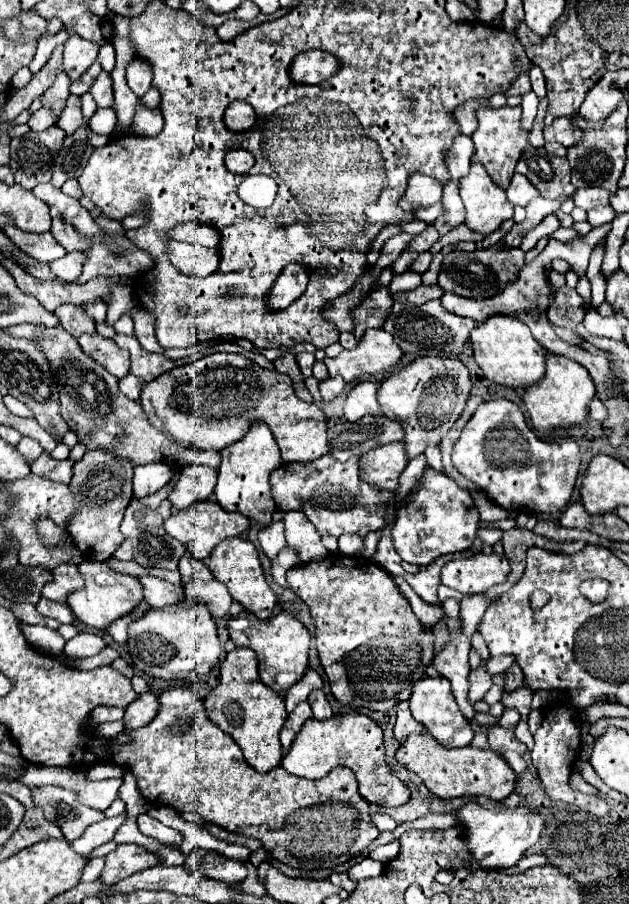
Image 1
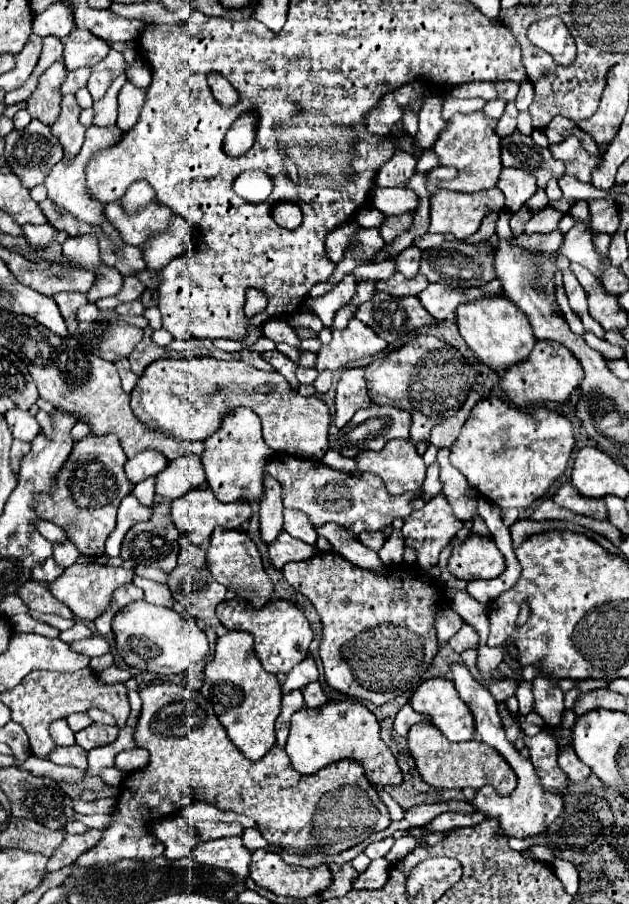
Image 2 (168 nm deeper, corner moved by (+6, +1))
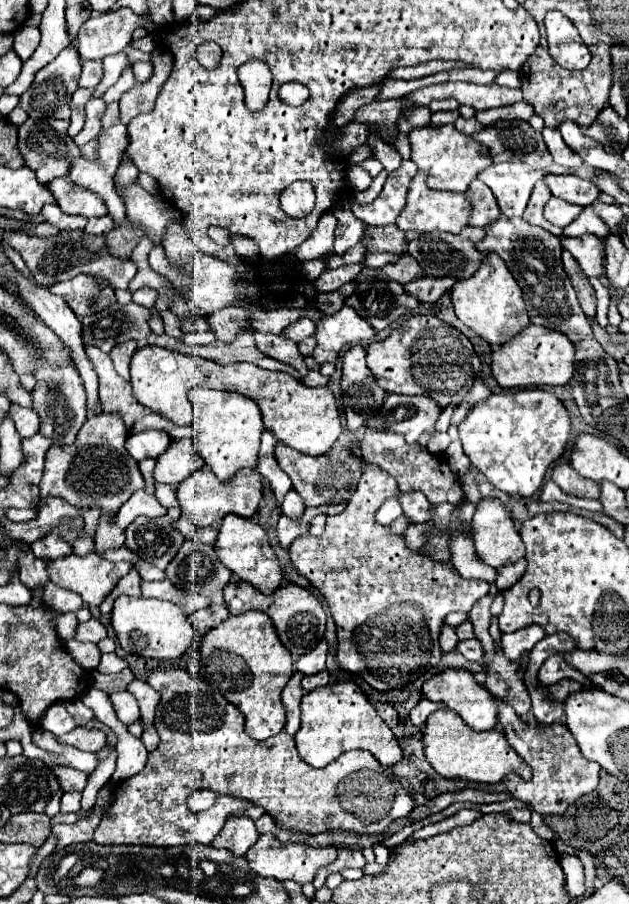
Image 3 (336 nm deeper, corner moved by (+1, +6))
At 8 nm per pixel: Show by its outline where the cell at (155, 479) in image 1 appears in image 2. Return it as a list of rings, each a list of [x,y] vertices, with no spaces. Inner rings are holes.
[[[140,451],[132,459],[126,461],[124,469],[126,469],[128,479],[132,483],[138,483],[146,477],[158,475],[158,471],[162,471],[162,467],[166,467],[166,463],[168,463],[168,459],[160,451]]]

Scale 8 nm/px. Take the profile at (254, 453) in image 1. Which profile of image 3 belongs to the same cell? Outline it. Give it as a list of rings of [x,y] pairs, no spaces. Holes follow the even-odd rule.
[[[193,388],[189,392],[189,400],[195,408],[195,426],[197,426],[197,436],[193,440],[193,446],[203,456],[211,472],[221,482],[229,482],[233,474],[237,474],[239,470],[257,468],[259,440],[265,428],[255,400],[235,392],[219,392],[205,388]]]

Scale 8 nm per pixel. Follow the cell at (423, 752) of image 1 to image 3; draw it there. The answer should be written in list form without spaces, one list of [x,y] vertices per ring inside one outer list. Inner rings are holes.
[[[445,708],[429,714],[423,730],[423,748],[427,762],[443,778],[461,778],[483,784],[501,782],[511,772],[523,780],[531,778],[531,768],[519,758],[519,754],[509,746],[507,738],[499,730],[475,732],[463,724],[459,714]]]

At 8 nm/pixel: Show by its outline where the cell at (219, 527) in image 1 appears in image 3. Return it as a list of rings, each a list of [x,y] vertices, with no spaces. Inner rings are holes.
[[[205,466],[201,470],[195,470],[179,488],[177,488],[177,500],[181,506],[181,512],[191,518],[191,522],[197,528],[207,528],[223,520],[227,514],[237,514],[243,518],[249,518],[255,514],[259,500],[261,500],[261,478],[257,470],[241,470],[235,474],[235,478],[227,484],[219,482],[215,474]]]

